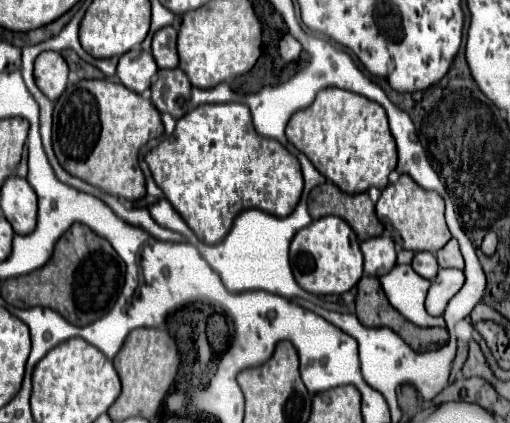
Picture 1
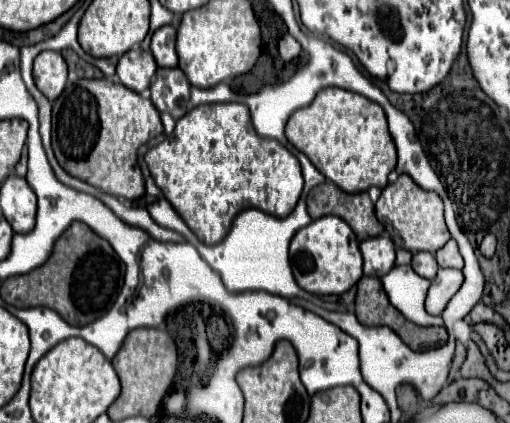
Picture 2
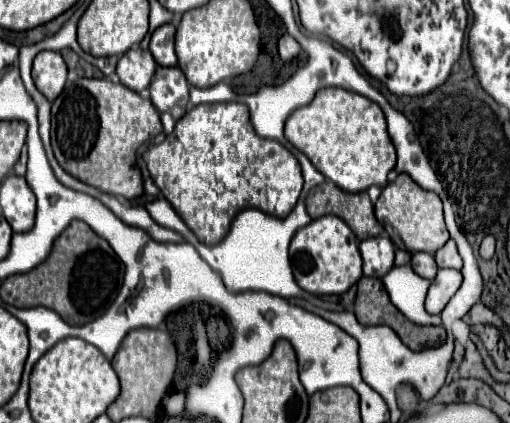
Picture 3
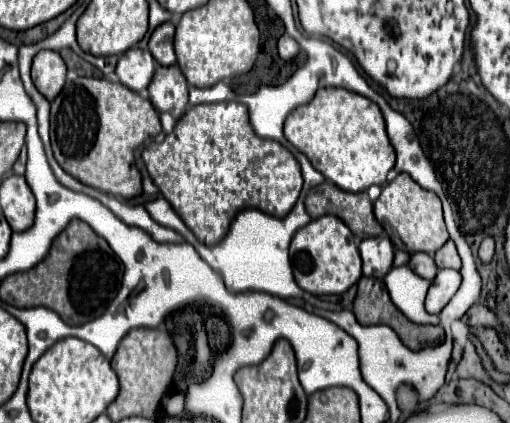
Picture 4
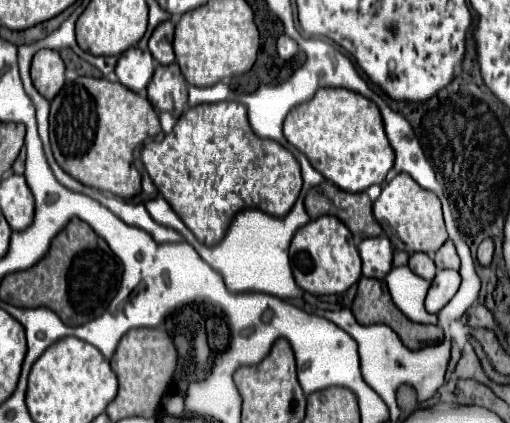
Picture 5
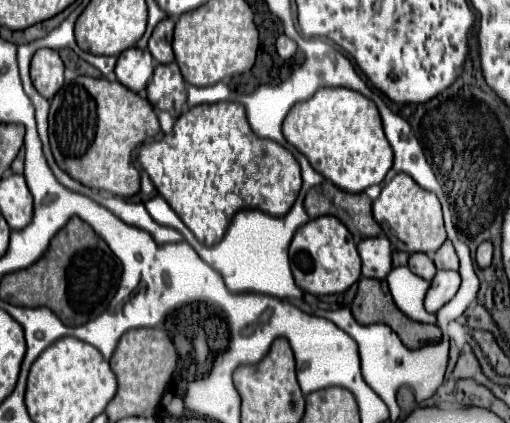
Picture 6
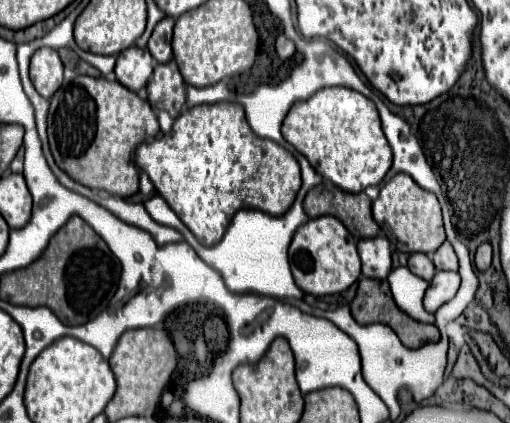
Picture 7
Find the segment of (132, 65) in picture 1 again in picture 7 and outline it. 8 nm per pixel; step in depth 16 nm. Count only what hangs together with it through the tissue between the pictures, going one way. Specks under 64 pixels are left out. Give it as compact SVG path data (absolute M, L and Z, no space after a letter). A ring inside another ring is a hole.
M134 44L118 54L114 74L120 84L124 84L132 92L138 92L150 80L152 68L154 66L152 66L150 52Z

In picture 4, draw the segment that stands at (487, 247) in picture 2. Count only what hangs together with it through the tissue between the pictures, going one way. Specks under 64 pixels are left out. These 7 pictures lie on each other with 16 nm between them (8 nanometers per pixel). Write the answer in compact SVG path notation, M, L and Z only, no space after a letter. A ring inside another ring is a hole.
M484 238L480 248L478 248L478 258L480 258L480 262L488 264L492 260L492 256L494 256L494 240L492 238Z

